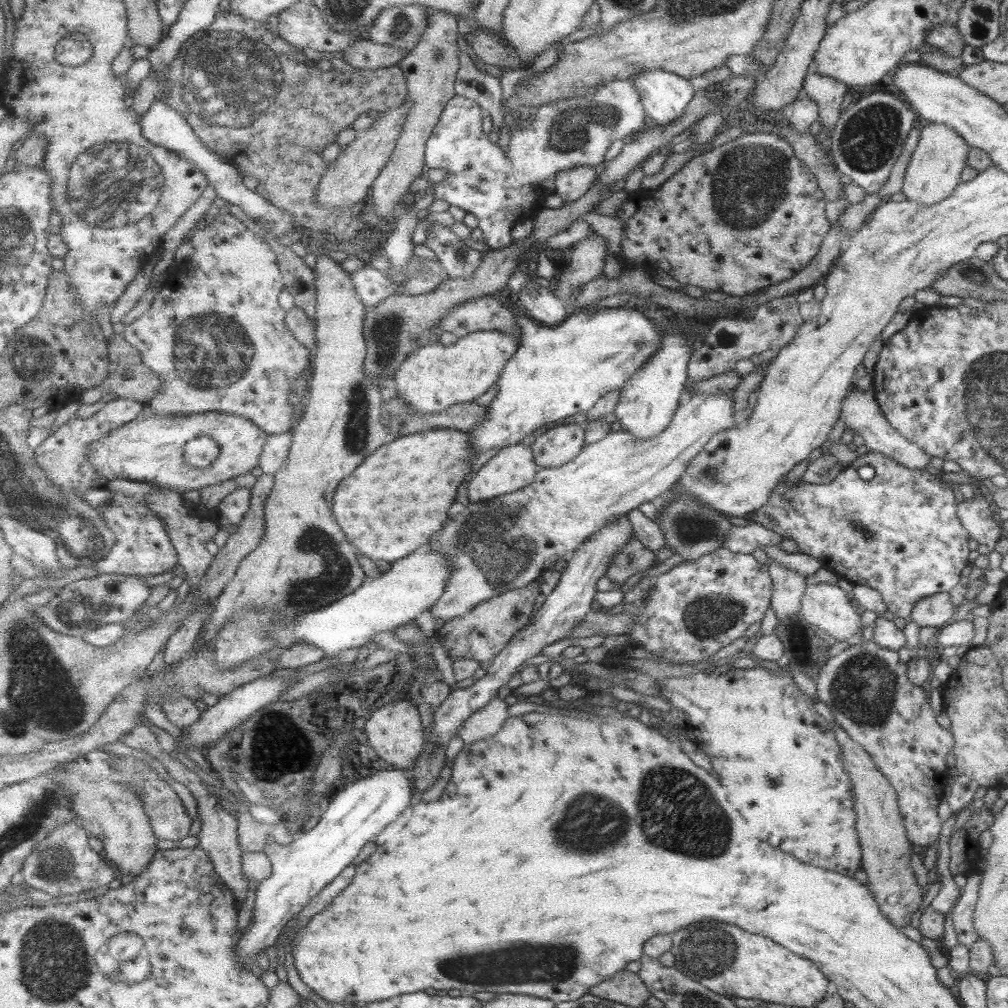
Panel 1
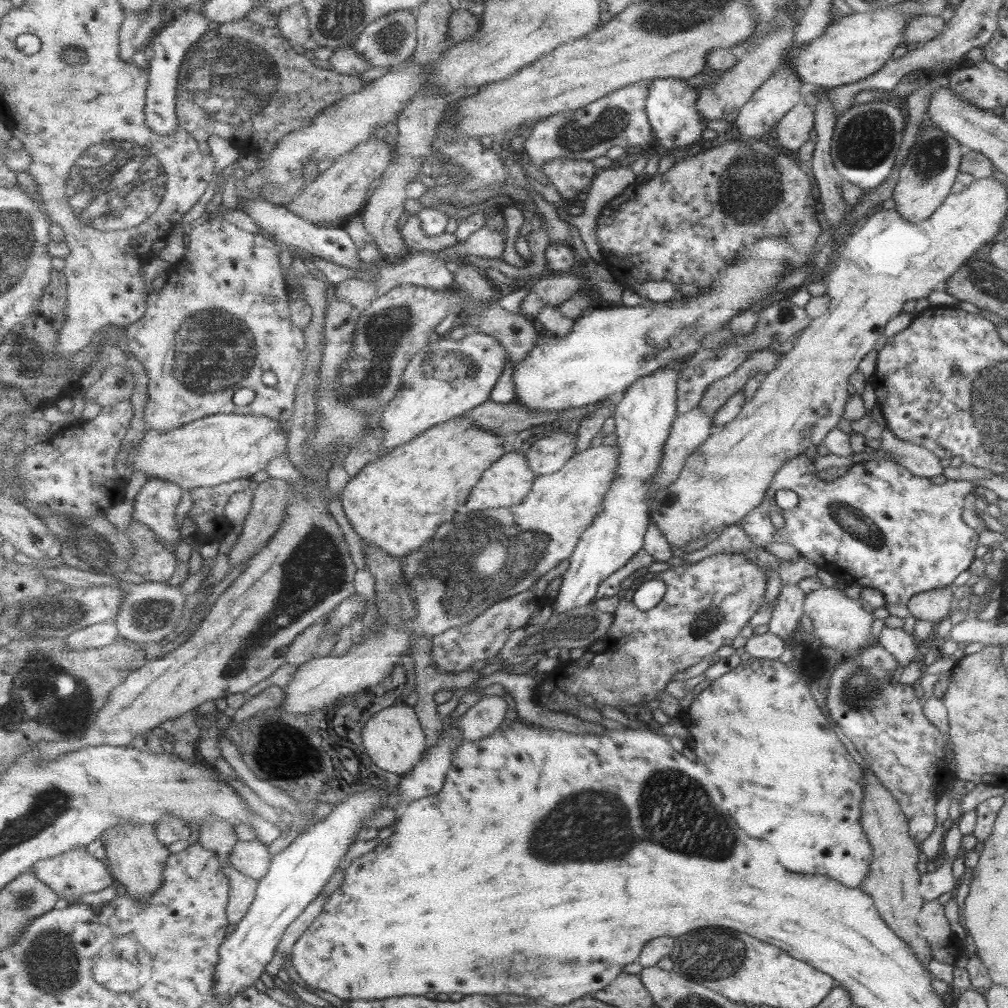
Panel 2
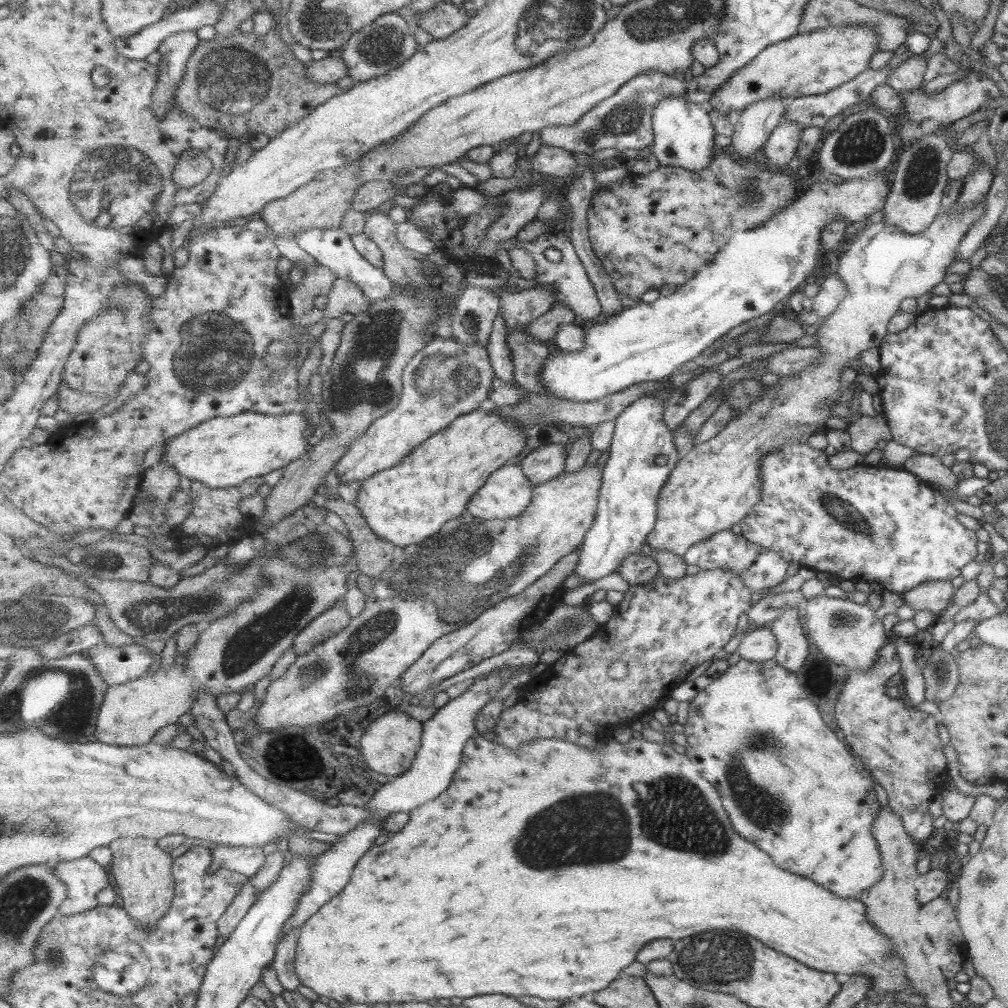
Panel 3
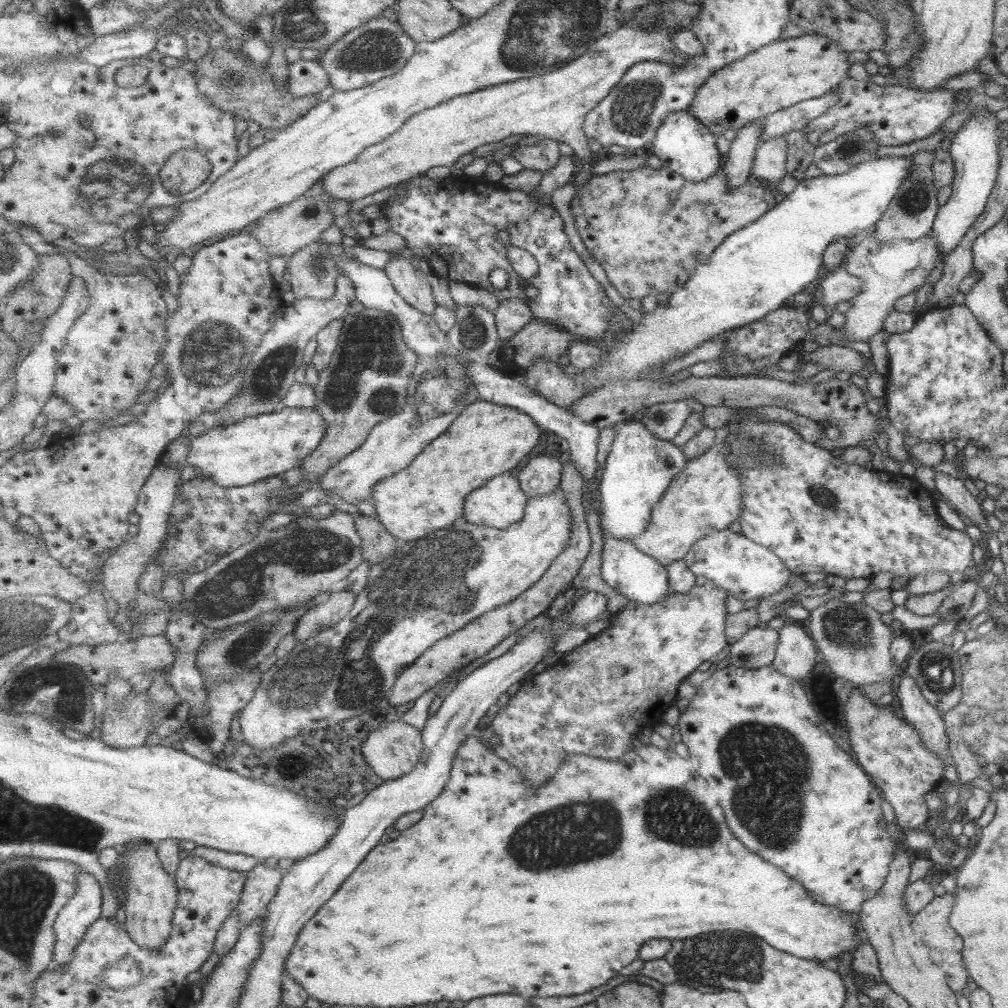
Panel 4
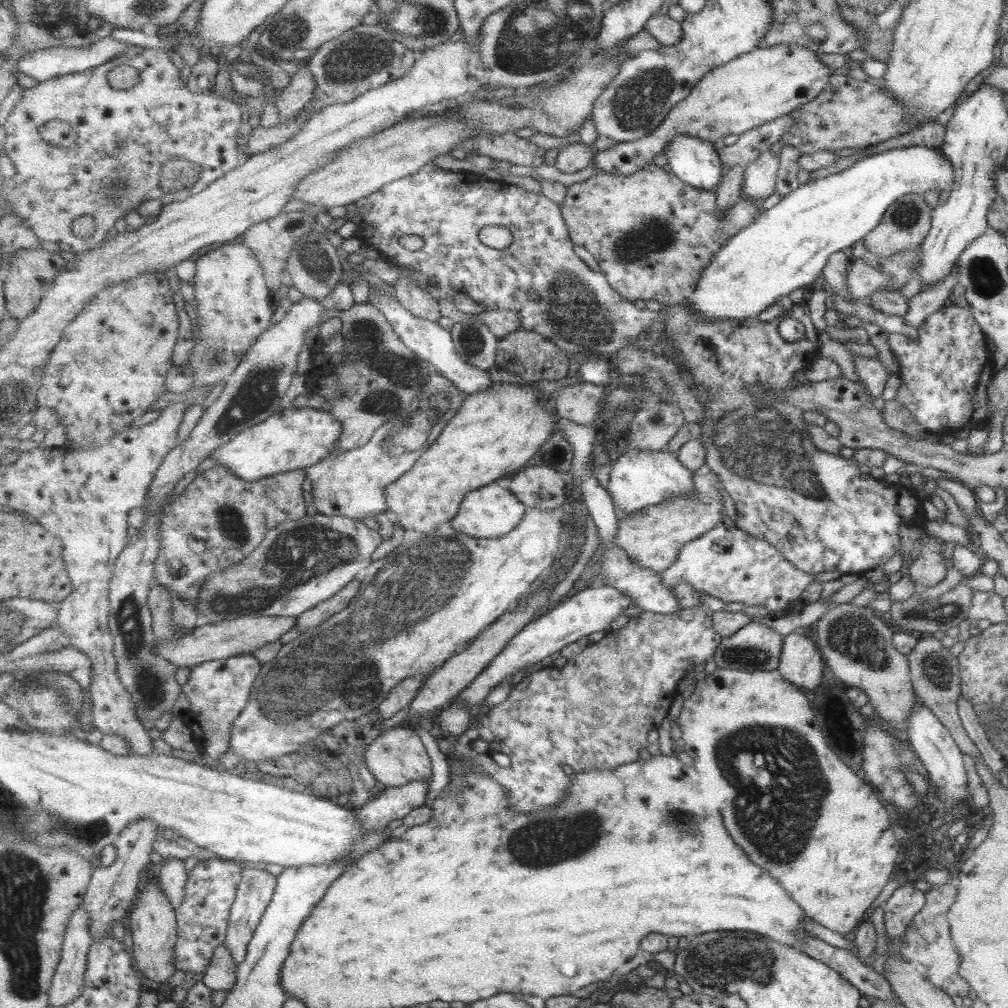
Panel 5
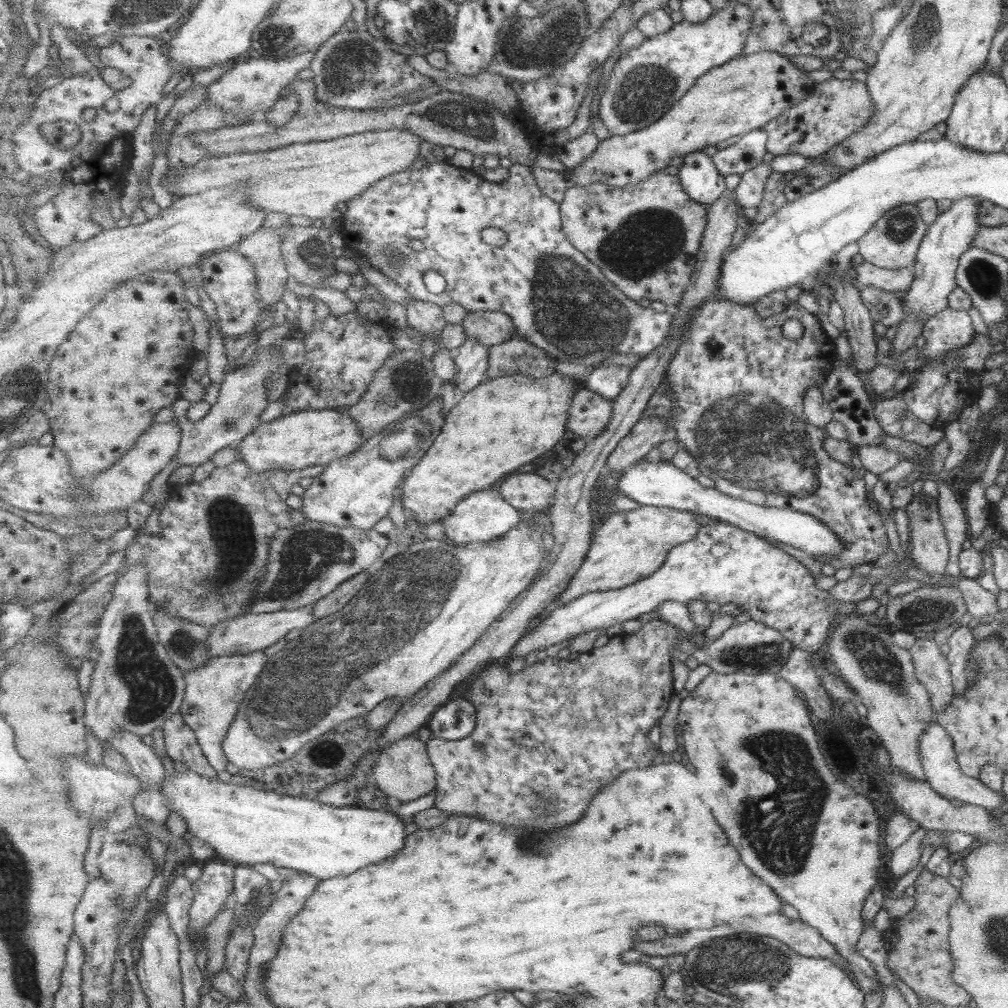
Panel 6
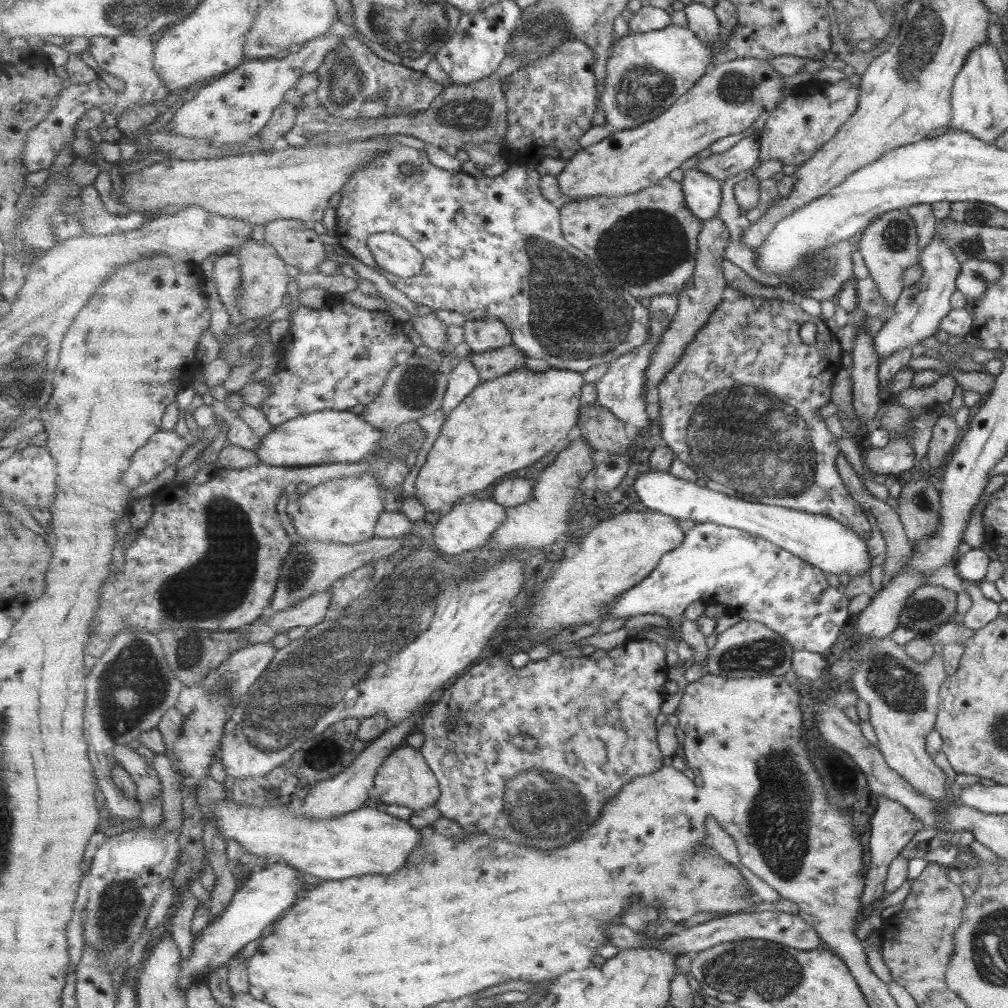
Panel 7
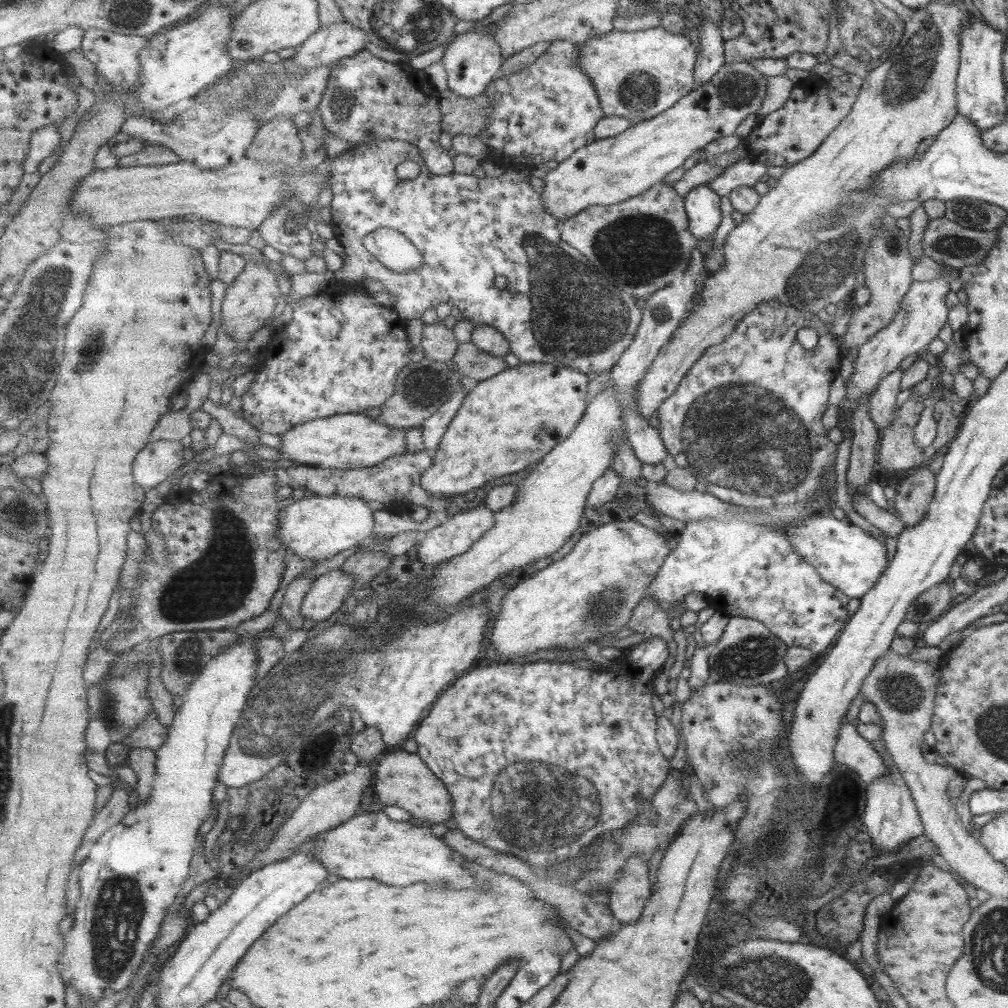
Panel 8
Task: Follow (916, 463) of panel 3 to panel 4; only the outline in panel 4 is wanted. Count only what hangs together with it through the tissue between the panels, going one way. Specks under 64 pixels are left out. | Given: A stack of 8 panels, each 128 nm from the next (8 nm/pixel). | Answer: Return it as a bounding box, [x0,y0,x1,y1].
[935,472,992,537]

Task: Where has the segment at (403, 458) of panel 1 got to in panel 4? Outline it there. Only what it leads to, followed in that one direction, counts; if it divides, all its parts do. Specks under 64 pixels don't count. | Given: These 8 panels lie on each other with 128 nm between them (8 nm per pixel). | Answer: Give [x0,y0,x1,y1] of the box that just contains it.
[374,399,542,542]

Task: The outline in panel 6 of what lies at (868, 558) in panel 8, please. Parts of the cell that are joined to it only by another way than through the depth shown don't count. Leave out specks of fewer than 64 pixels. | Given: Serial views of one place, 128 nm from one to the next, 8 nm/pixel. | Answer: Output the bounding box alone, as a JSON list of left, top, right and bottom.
[619,457,842,558]

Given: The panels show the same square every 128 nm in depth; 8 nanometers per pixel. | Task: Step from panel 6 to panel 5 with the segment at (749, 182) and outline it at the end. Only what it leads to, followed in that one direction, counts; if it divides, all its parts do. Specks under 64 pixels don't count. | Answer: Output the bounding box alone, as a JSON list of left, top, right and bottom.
[741,148,779,202]

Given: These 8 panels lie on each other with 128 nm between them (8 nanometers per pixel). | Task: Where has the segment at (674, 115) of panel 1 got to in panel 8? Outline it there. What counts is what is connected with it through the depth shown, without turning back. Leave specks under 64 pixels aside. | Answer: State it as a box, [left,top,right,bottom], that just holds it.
[685,183,720,239]

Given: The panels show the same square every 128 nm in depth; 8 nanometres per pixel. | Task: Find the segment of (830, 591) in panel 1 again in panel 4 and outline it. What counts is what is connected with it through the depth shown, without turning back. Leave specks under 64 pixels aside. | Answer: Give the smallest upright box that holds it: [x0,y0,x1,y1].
[804,600,902,686]

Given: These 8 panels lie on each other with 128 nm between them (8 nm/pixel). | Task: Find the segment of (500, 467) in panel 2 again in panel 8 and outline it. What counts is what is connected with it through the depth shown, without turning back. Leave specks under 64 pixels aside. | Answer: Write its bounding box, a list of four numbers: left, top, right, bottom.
[419,505,497,564]

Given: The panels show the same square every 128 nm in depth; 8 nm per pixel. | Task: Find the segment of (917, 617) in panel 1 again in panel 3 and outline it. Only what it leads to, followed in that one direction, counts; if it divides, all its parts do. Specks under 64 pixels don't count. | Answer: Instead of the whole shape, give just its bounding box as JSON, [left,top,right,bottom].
[903,580,956,618]

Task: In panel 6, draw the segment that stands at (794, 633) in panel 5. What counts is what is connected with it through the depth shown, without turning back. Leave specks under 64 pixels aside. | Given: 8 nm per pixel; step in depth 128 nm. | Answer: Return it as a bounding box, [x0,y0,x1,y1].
[778,646,832,720]

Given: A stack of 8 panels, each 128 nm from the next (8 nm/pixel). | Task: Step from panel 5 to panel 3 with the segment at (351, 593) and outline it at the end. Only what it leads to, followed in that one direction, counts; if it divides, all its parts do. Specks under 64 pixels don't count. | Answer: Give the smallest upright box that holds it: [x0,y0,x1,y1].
[295,601,352,656]

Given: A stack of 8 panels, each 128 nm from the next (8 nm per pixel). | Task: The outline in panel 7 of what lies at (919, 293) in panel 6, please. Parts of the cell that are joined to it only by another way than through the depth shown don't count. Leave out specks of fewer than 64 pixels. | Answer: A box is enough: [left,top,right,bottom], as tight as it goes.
[874,236,961,362]

